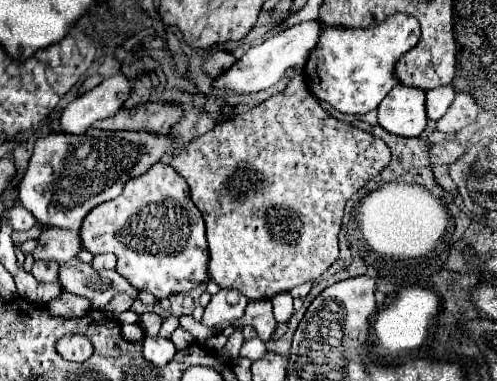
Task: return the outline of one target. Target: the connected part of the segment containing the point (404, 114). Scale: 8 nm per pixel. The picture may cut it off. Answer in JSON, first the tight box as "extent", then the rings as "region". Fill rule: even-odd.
{"extent":[379,85,427,137],"region":[[[395,85],[387,97],[379,103],[379,125],[395,135],[403,135],[403,137],[419,137],[421,131],[427,125],[427,115],[425,115],[425,91],[419,91],[415,87],[407,87],[407,85]]]}

